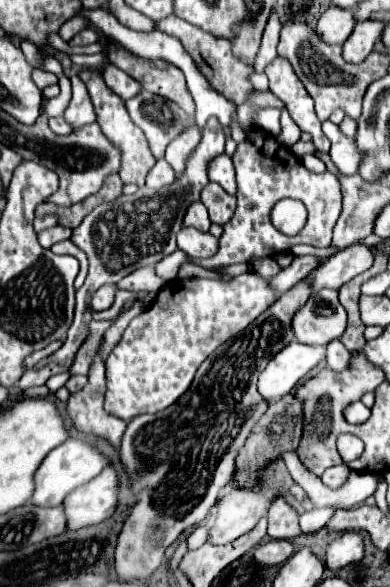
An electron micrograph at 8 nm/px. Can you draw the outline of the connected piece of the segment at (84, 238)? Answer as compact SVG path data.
M216 117L208 119L202 133L204 133L202 143L196 147L196 151L188 159L186 171L182 175L178 175L178 179L172 185L168 185L164 189L140 187L138 193L134 193L134 195L122 195L110 203L102 203L96 209L92 209L92 213L88 213L84 217L84 221L72 231L70 241L76 247L84 249L84 253L88 255L88 261L90 261L90 271L88 271L86 283L76 291L76 315L74 315L74 321L68 329L68 337L66 337L64 345L56 353L42 359L40 363L36 363L32 369L28 369L22 375L22 379L18 381L18 387L22 391L36 387L36 385L44 385L52 375L68 371L72 367L76 351L84 343L84 337L88 337L88 323L92 321L92 309L90 309L92 295L102 285L118 283L128 273L132 273L140 267L146 267L146 265L154 265L178 249L176 247L176 233L184 227L182 225L184 213L192 201L200 199L200 191L210 181L206 175L208 161L214 159L216 155L224 153L224 141L226 141L224 125L218 123Z

